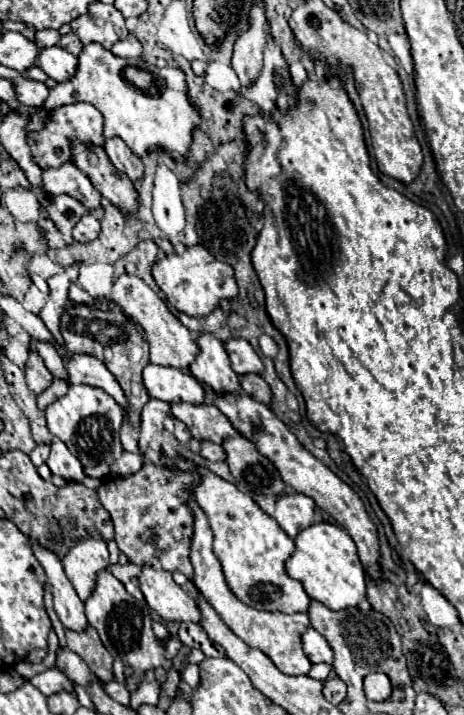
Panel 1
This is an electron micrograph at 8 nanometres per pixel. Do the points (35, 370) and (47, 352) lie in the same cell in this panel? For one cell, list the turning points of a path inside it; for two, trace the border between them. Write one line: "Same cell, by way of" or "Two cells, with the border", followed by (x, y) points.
Two cells, with the border (32, 346), (38, 351), (40, 358), (44, 361), (46, 368), (48, 368), (48, 370), (52, 373), (53, 377)

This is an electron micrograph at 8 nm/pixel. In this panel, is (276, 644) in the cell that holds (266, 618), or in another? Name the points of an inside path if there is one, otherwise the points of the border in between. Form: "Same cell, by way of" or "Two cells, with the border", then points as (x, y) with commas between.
Same cell, by way of (283, 640), (278, 647)

